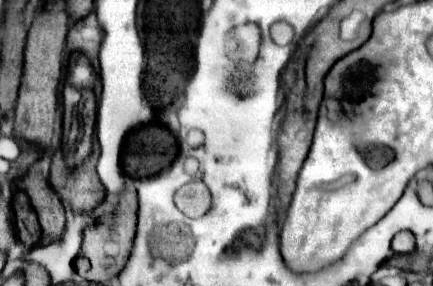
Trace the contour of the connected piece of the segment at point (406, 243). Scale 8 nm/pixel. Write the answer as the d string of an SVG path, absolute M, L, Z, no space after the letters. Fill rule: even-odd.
M400 231L392 239L394 253L410 253L410 251L414 251L414 247L416 247L416 243L414 243L414 235L410 231Z

